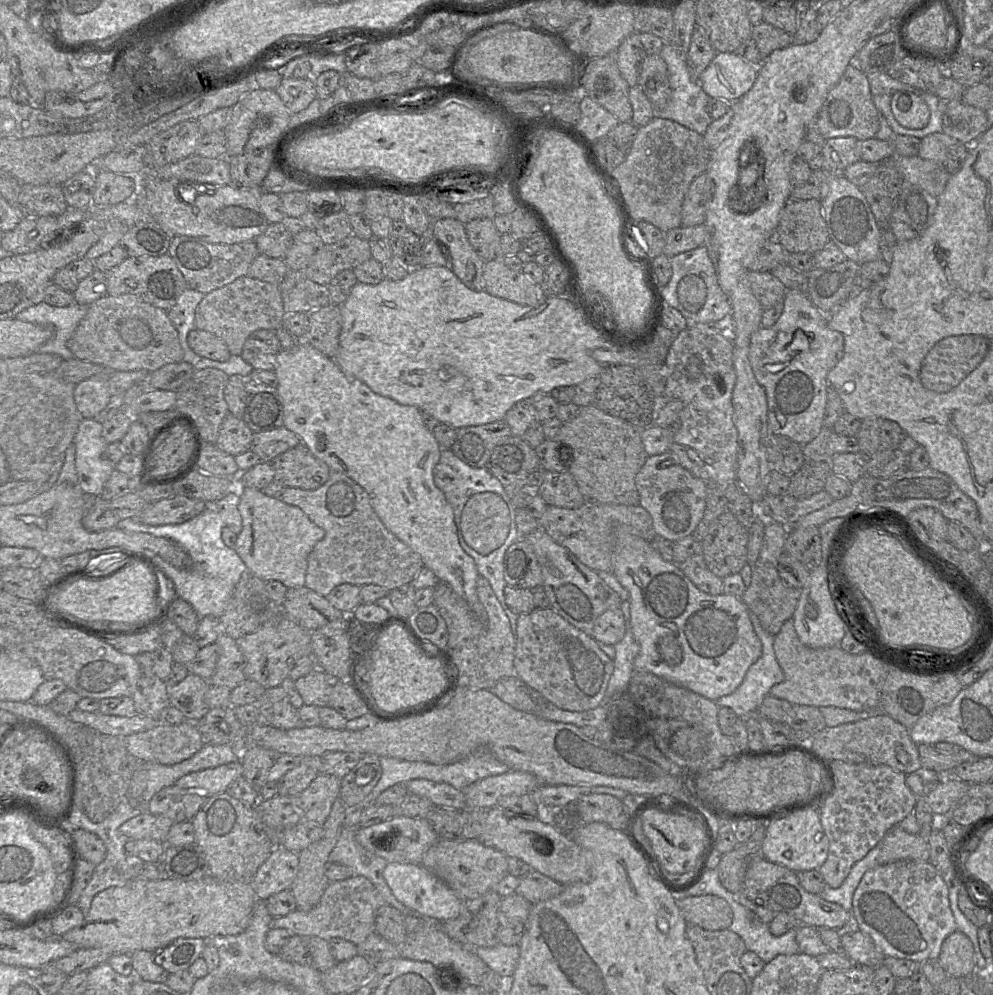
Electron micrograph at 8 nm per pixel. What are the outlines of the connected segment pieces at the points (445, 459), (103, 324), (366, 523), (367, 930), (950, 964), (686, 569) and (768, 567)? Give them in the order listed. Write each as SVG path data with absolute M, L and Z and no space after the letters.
M451 449L441 450L433 475L435 485L444 493L453 509L461 547L473 558L479 575L489 581L517 639L518 615L509 608L504 595L505 587L508 586L504 579L505 553L508 547L519 539L515 507L501 482L486 467L469 466L455 456Z
M134 294L106 295L89 304L67 347L74 358L100 365L107 371L146 370L151 373L164 365L183 361L184 356L178 331L167 311Z
M331 471L326 483L314 490L285 487L280 499L299 507L325 532L308 555L304 585L321 596L340 584L375 584L393 590L411 583L424 566L421 556L383 525L366 491L342 472Z
M352 876L348 879L330 882L319 903L310 911L295 911L283 917L273 918L271 929L285 929L292 935L319 937L326 941L341 938L359 945L375 932L375 913L385 905L381 894L374 885L363 876Z
M959 930L944 939L937 960L948 976L958 979L969 978L976 971L972 942Z
M702 554L691 556L678 566L699 590L712 596L724 594L723 579L708 569Z
M757 560L752 568L752 580L741 599L749 612L754 613L762 628L777 635L783 624L792 619L801 590L786 586L775 564Z

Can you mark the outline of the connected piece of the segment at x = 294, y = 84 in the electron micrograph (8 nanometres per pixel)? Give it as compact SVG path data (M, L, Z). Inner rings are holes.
M312 77L285 78L275 91L291 115L306 109L308 105L317 98Z

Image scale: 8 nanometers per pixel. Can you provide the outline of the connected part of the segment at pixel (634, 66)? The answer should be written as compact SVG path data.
M636 32L630 34L616 50L619 71L629 87L638 84L640 67L646 57L639 34Z

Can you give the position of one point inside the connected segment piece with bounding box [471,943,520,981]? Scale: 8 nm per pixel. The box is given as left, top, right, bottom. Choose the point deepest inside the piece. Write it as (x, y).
(502, 959)

